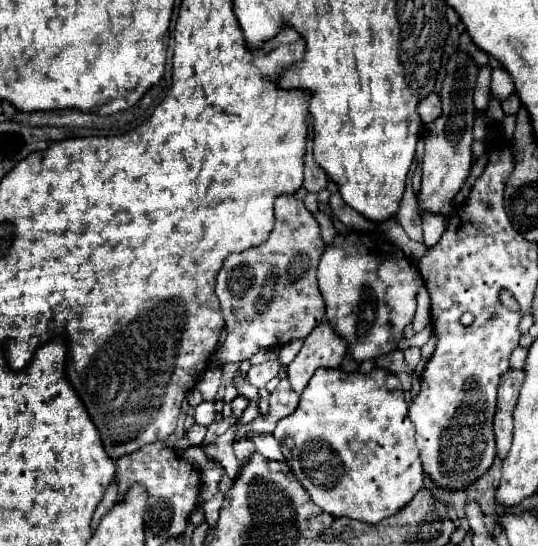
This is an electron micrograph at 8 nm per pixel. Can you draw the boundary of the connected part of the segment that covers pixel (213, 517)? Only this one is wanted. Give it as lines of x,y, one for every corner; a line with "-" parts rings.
216,493
210,501
204,503
204,515
206,515
206,523
210,529
216,527
216,521
218,521
218,513
220,513
220,507
222,507
222,501
224,501
224,495
222,493

